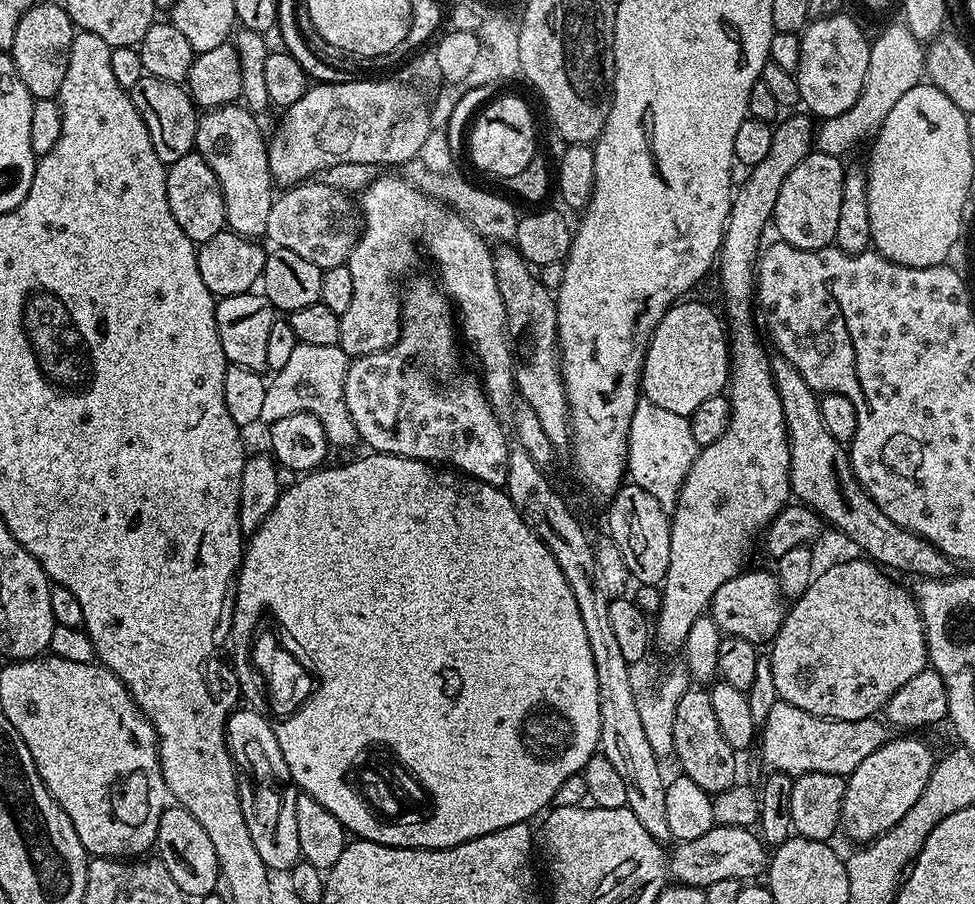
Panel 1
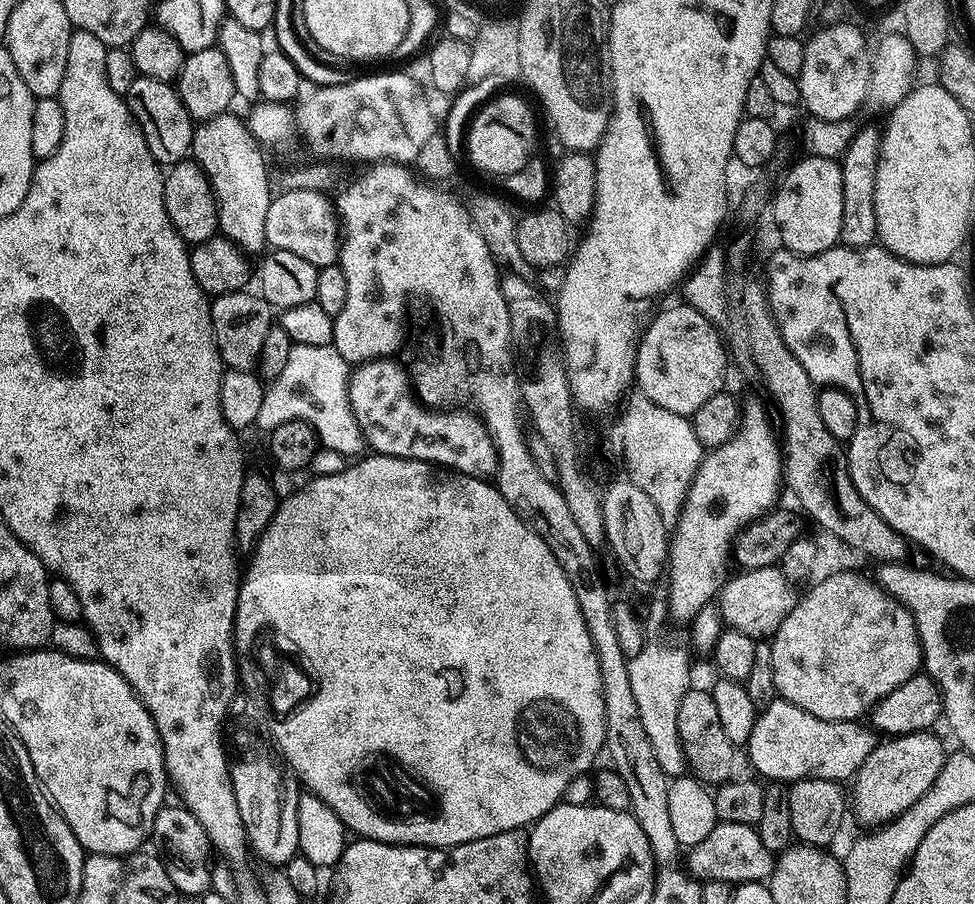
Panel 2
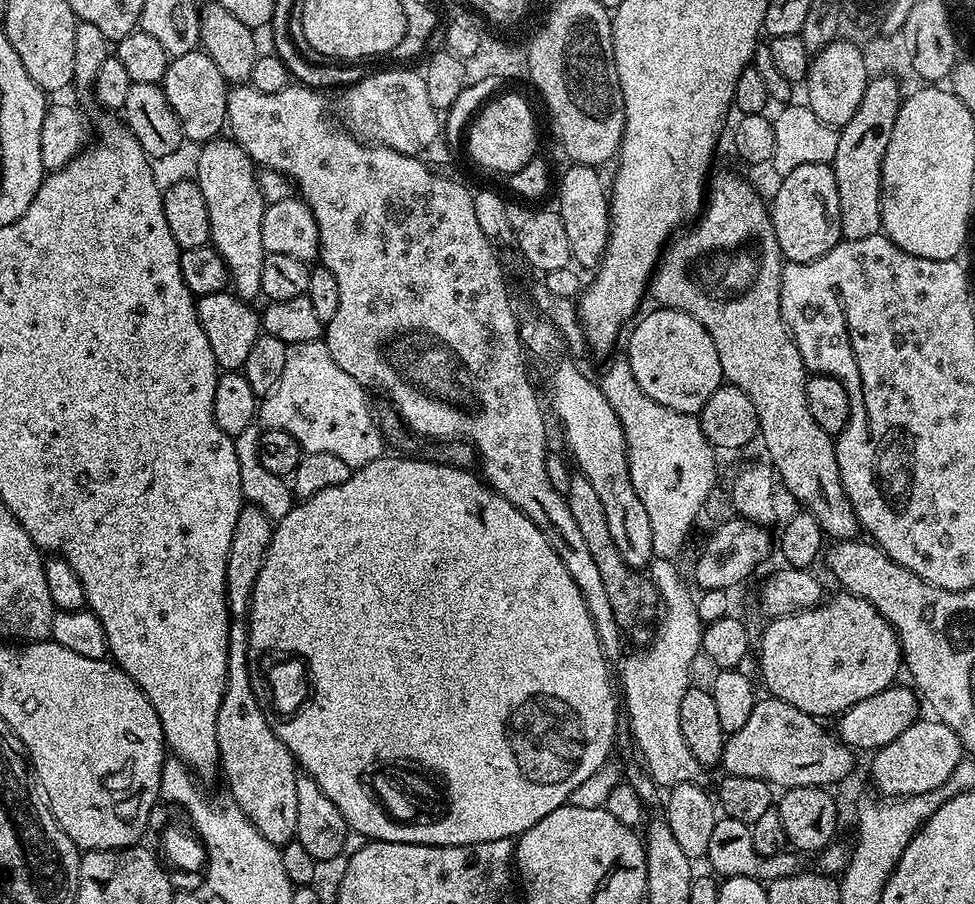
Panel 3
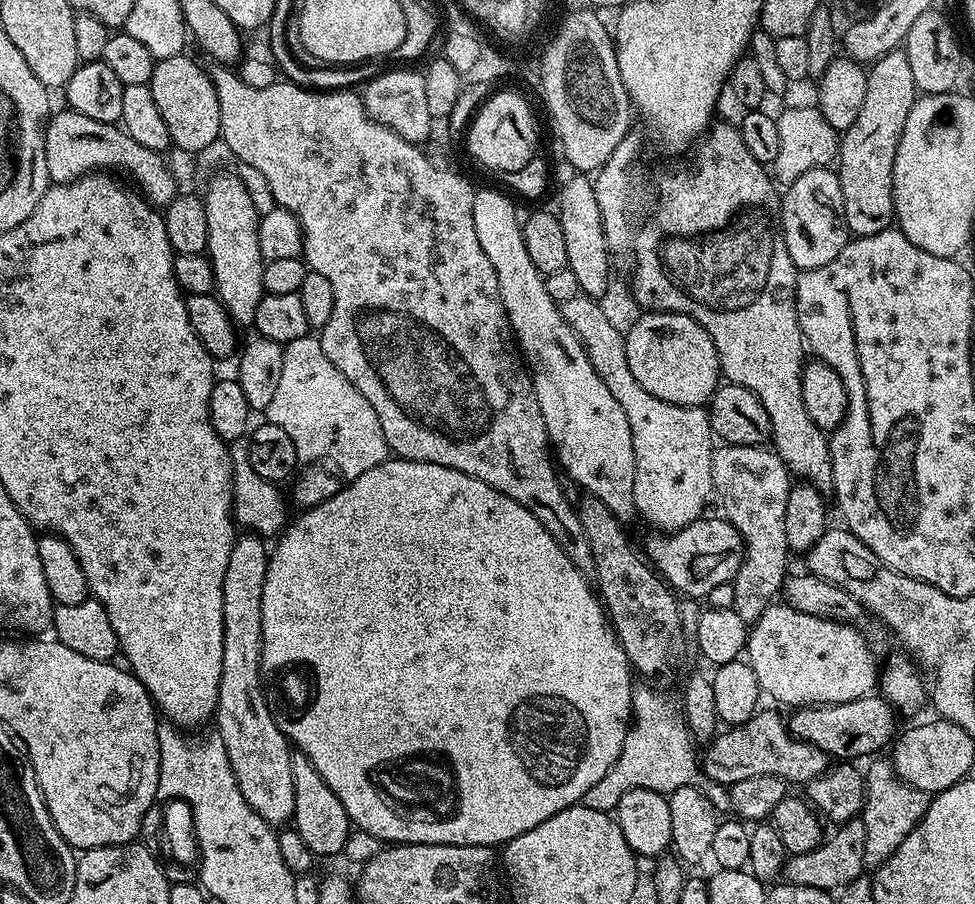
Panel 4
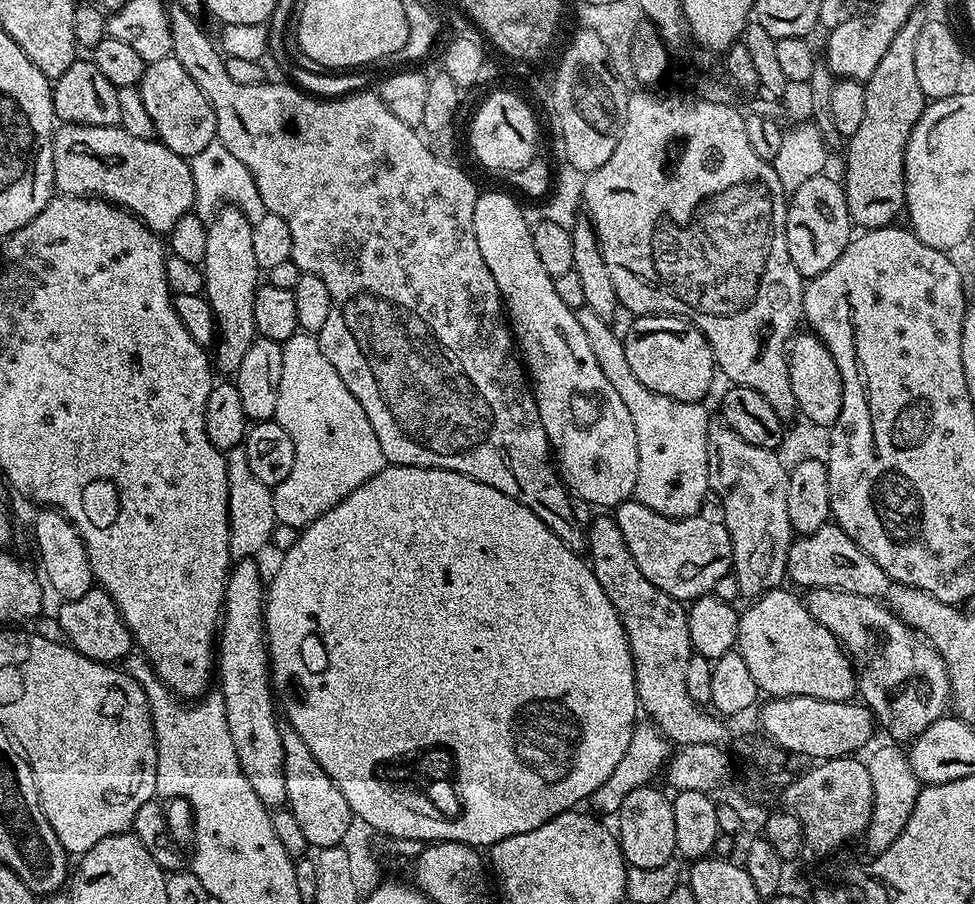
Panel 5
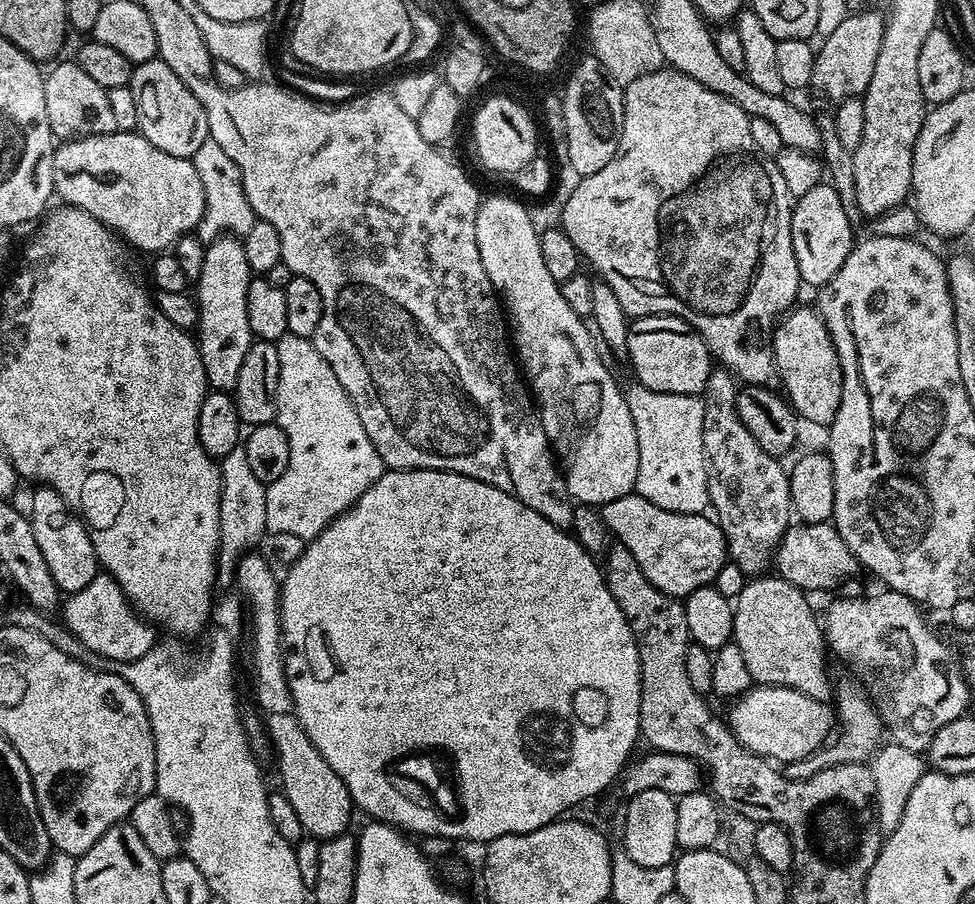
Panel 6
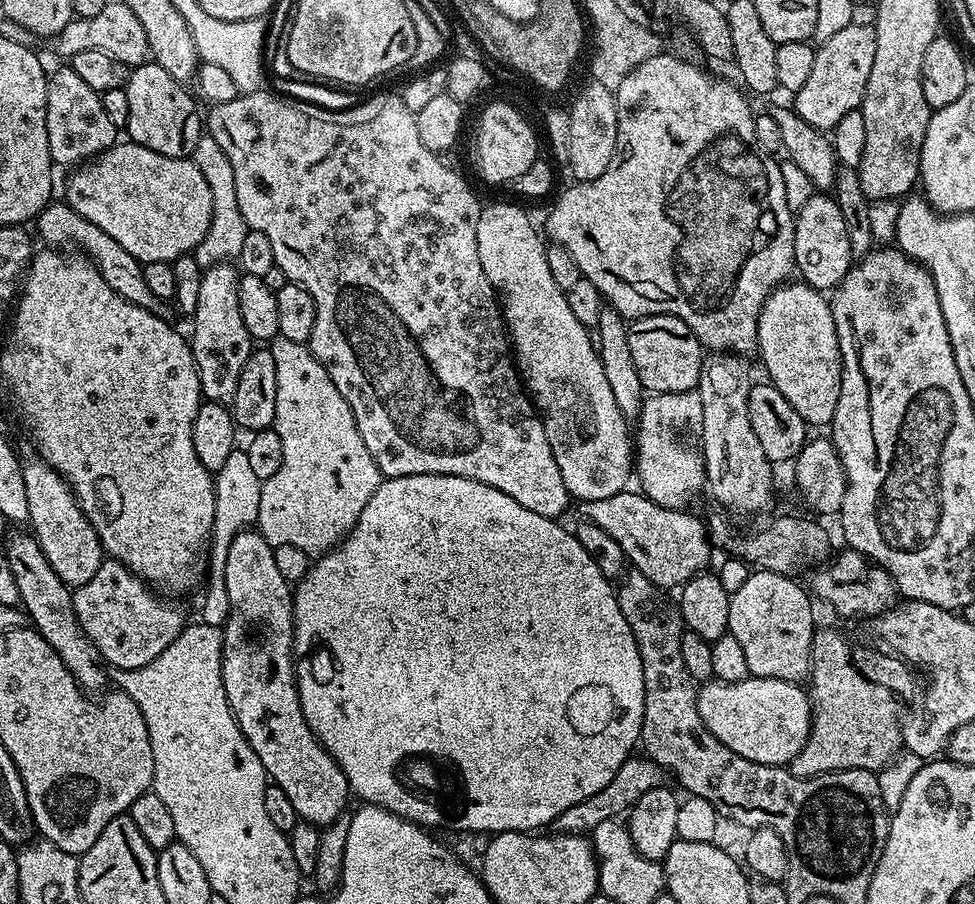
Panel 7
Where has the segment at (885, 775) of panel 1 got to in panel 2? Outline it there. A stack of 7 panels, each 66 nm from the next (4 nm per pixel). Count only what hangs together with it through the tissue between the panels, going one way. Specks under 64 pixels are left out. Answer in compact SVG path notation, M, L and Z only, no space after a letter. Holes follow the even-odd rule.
M925 730L885 739L877 743L870 758L862 762L862 766L856 771L854 783L851 785L853 786L852 792L850 788L850 804L851 807L852 804L856 807L857 818L862 823L868 824L864 826L879 826L888 823L898 814L902 814L902 810L914 806L914 802L918 802L918 798L922 798L922 794L926 794L930 786L934 786L934 778L938 778L938 770L942 770L946 755L946 747L944 748L943 742L934 733L935 731Z

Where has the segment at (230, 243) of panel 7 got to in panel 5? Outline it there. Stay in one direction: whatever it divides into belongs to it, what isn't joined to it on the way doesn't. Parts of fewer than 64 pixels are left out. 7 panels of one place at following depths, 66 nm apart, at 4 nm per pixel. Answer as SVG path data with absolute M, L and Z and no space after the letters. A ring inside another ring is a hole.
M212 140L210 146L205 146L203 150L198 150L198 154L191 156L190 174L194 178L194 214L200 220L207 222L214 219L225 206L239 208L253 224L264 217L262 194L258 194L258 186L250 170L246 170L246 166L242 166L242 162L238 162L238 158L234 158L234 154L230 154L230 150L226 150L220 140Z

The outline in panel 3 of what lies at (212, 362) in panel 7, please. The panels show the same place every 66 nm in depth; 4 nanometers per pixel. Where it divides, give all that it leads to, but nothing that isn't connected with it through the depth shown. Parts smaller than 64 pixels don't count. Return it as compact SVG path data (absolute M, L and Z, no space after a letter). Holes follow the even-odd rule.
M231 138L209 140L196 160L196 185L206 198L210 213L210 243L222 254L228 267L230 288L241 300L252 302L261 295L262 266L266 255L262 246L262 214L266 207L260 187L256 185L257 165Z

